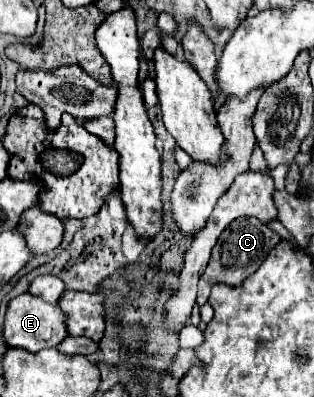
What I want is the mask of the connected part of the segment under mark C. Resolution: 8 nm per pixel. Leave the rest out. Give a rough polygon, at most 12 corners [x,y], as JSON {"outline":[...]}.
{"outline":[[256,217],[224,229],[200,277],[212,283],[240,285],[280,241]]}

